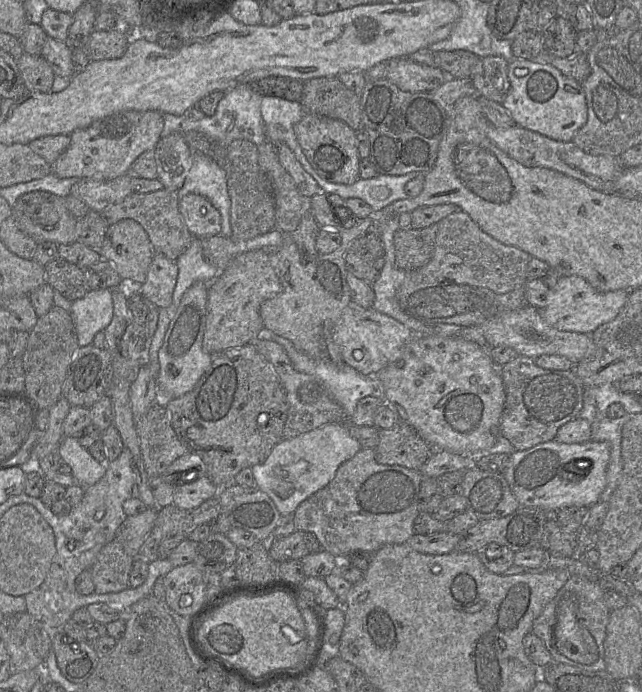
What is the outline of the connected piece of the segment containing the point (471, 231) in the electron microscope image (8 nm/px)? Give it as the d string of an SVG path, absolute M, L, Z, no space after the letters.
M462 210L436 225L432 258L426 265L406 272L397 290L398 304L406 315L427 325L478 327L500 313L528 305L525 285L530 254L494 239Z

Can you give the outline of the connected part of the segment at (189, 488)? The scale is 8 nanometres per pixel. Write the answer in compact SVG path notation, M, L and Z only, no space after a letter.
M200 475L194 482L174 487L173 505L191 512L206 500L216 497L219 489L206 475Z

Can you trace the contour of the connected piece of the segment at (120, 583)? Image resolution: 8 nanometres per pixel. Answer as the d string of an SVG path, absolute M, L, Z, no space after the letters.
M116 539L104 545L90 566L94 593L107 594L127 589L133 560Z

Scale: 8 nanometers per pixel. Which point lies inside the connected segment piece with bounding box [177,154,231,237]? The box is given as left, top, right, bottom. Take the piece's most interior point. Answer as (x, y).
(206, 177)

